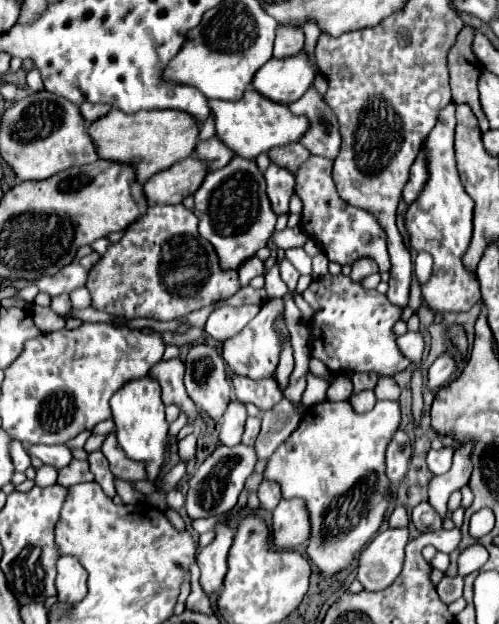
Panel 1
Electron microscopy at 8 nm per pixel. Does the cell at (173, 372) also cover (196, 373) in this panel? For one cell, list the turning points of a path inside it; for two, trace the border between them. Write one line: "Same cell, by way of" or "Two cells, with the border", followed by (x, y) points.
Two cells, with the border (184, 362), (186, 366), (184, 383), (187, 394), (203, 415)

